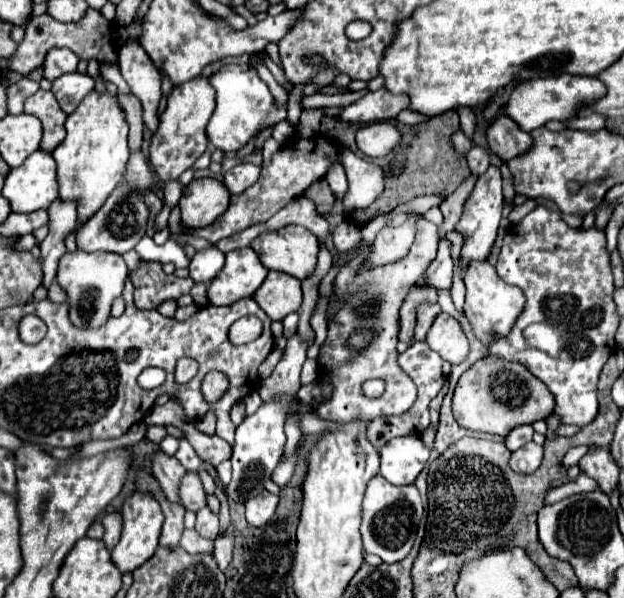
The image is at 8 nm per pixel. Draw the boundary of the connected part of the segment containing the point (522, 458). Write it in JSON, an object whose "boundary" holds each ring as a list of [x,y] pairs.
{"boundary":[[[530,442],[518,450],[512,452],[510,456],[510,468],[518,474],[532,474],[542,462],[542,446],[536,442]]]}

